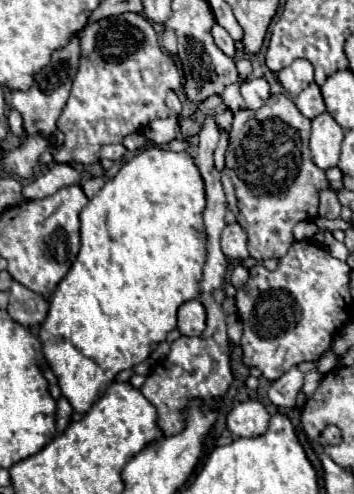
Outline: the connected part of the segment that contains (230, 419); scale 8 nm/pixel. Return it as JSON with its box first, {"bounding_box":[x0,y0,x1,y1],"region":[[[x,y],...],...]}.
{"bounding_box":[227,400,269,438],"region":[[[257,400],[237,404],[227,416],[227,428],[235,438],[261,436],[267,430],[267,424],[269,424],[269,412]]]}

